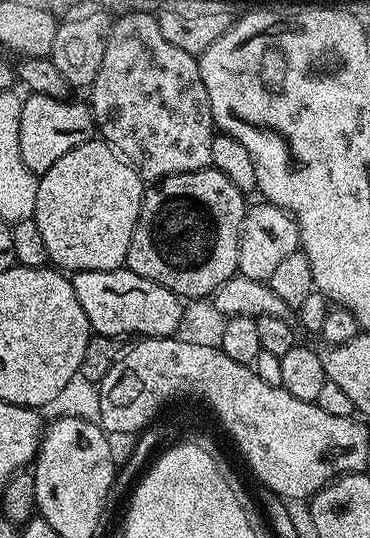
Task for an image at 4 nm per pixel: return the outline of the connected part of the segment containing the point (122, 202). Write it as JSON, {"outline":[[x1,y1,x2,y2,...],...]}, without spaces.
{"outline":[[91,140,64,152,41,174,36,188,33,220,44,236,50,262,66,272,125,267,143,193,144,179,108,143]]}

